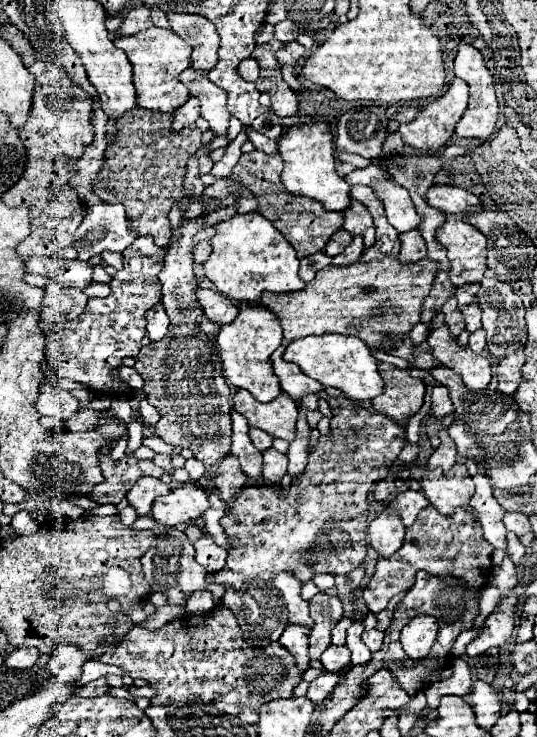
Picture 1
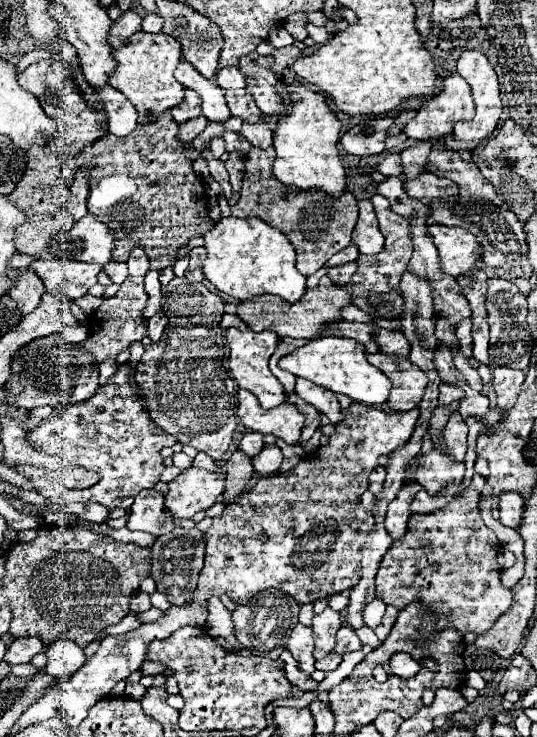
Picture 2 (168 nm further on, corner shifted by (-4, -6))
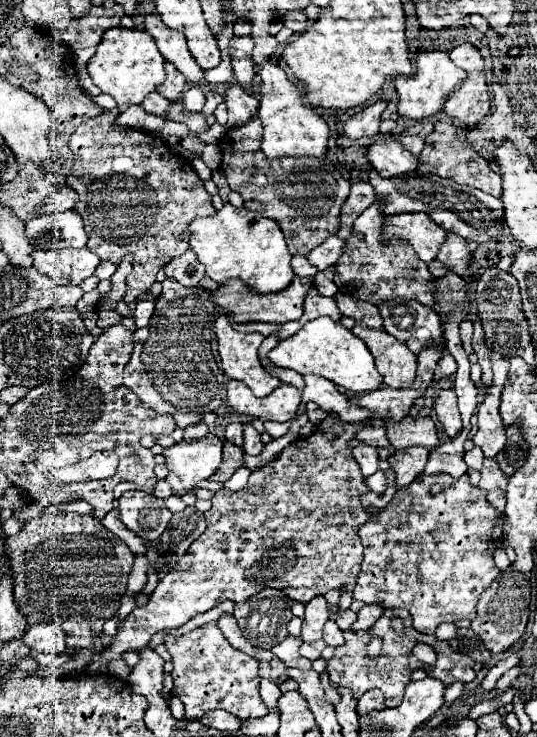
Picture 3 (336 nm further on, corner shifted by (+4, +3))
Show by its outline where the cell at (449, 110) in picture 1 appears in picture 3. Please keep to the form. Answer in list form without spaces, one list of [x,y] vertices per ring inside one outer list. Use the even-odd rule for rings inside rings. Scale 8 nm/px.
[[[419,51],[415,63],[417,63],[417,67],[415,67],[413,77],[395,77],[395,89],[399,93],[397,113],[421,121],[429,115],[435,115],[439,109],[443,109],[445,99],[451,93],[455,93],[455,89],[459,89],[459,85],[463,85],[465,71],[461,67],[457,67],[449,59],[449,55],[443,51]]]

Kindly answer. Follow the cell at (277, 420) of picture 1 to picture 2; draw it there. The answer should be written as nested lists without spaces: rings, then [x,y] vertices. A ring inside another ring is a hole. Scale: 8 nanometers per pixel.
[[[237,392],[237,416],[245,428],[261,434],[273,434],[287,444],[297,444],[303,430],[303,416],[299,414],[295,404],[283,402],[277,408],[265,410],[257,402],[257,398],[247,392]]]

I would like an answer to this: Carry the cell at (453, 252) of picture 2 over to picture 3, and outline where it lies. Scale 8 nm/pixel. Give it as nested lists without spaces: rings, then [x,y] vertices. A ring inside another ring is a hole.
[[[395,213],[383,221],[381,239],[389,243],[391,239],[405,239],[421,257],[429,263],[437,257],[439,245],[443,245],[445,229],[439,229],[425,213]]]

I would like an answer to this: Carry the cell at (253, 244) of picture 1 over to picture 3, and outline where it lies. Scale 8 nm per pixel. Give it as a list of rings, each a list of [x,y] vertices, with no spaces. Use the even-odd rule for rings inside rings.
[[[229,203],[223,205],[213,217],[199,217],[189,223],[189,243],[191,251],[205,265],[207,277],[217,283],[225,283],[227,279],[241,279],[245,287],[255,289],[257,293],[277,293],[285,289],[295,273],[289,265],[291,253],[285,245],[285,237],[275,225],[275,221],[255,213],[237,209]]]

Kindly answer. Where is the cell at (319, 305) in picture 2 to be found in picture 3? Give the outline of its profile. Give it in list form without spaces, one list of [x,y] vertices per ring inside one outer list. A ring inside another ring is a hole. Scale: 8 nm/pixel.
[[[295,277],[289,287],[285,287],[283,291],[279,293],[255,293],[255,291],[249,291],[247,287],[243,287],[243,283],[239,279],[231,279],[227,281],[225,285],[217,285],[215,289],[209,291],[209,297],[211,301],[229,311],[233,315],[233,323],[251,323],[251,321],[267,321],[267,323],[287,323],[287,321],[295,321],[301,313],[303,313],[303,297],[307,293],[307,289],[311,287],[309,279],[307,277]]]

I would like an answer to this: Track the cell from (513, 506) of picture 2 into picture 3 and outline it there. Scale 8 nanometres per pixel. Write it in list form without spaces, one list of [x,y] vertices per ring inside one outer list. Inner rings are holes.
[[[483,459],[483,469],[481,469],[481,481],[479,487],[483,487],[485,491],[491,491],[493,487],[507,487],[507,477],[505,473],[499,469],[499,465],[495,463],[495,459]]]

